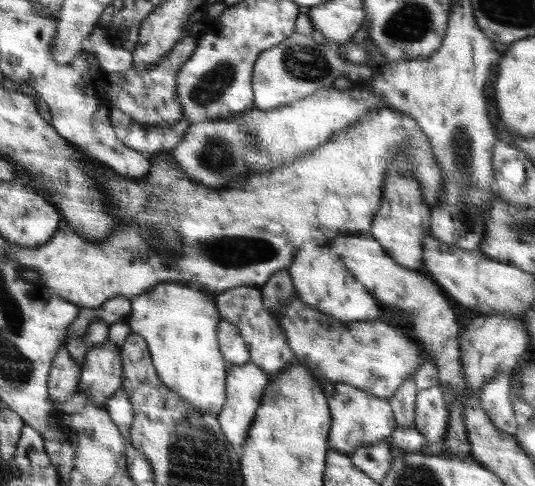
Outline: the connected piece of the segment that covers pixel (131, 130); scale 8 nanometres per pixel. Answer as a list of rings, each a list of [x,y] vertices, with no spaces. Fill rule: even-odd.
[[[113,107],[112,121],[123,142],[147,155],[158,151],[170,151],[184,138],[191,125],[186,118],[174,124],[146,124],[124,114],[122,108]]]

